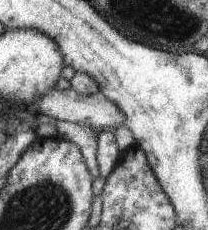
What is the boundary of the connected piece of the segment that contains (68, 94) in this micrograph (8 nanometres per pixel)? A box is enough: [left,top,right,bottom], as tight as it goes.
[35,86,125,134]

